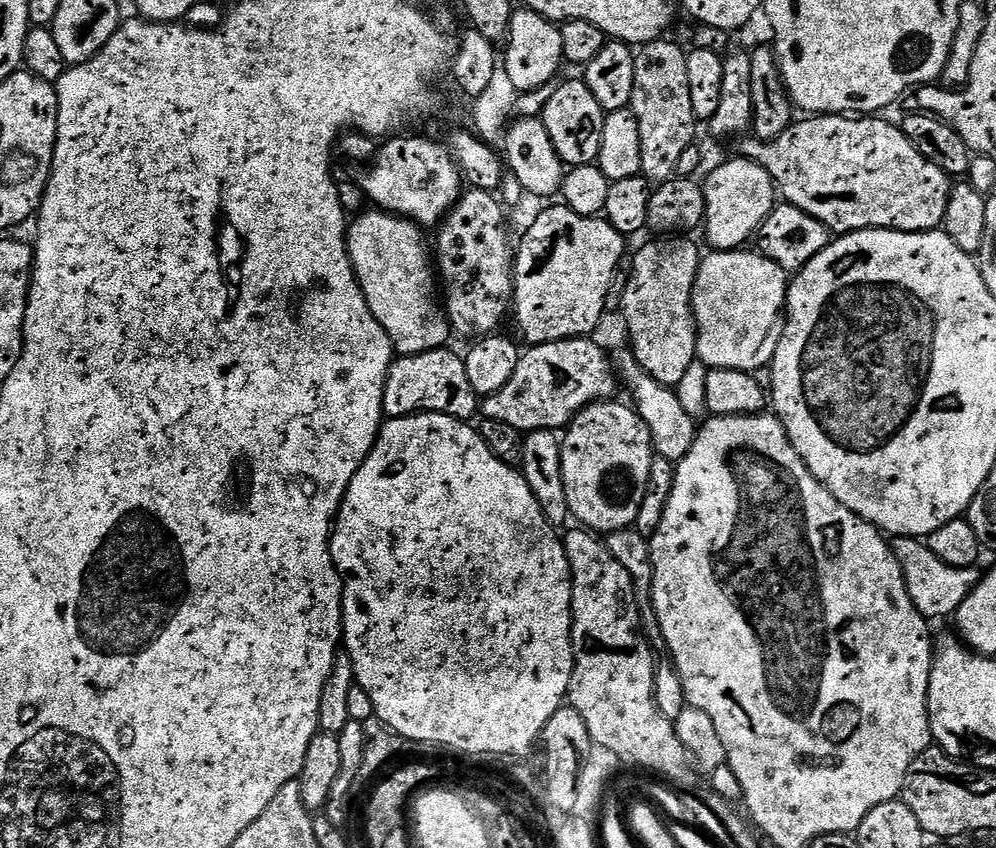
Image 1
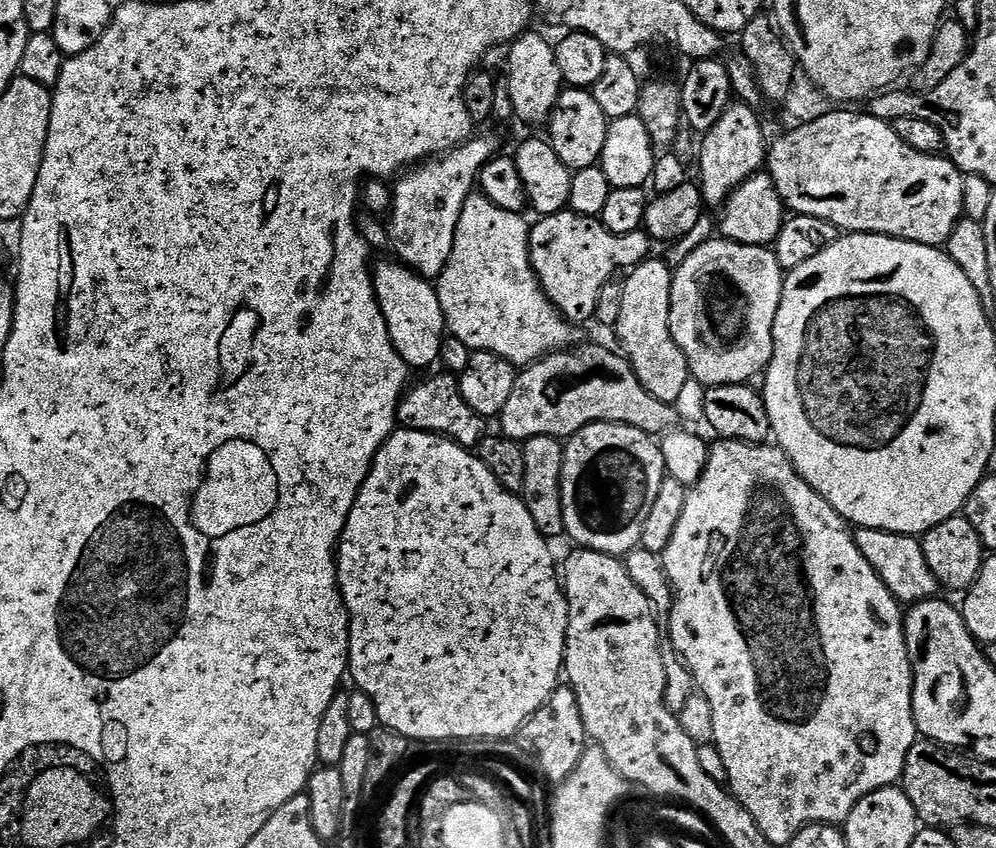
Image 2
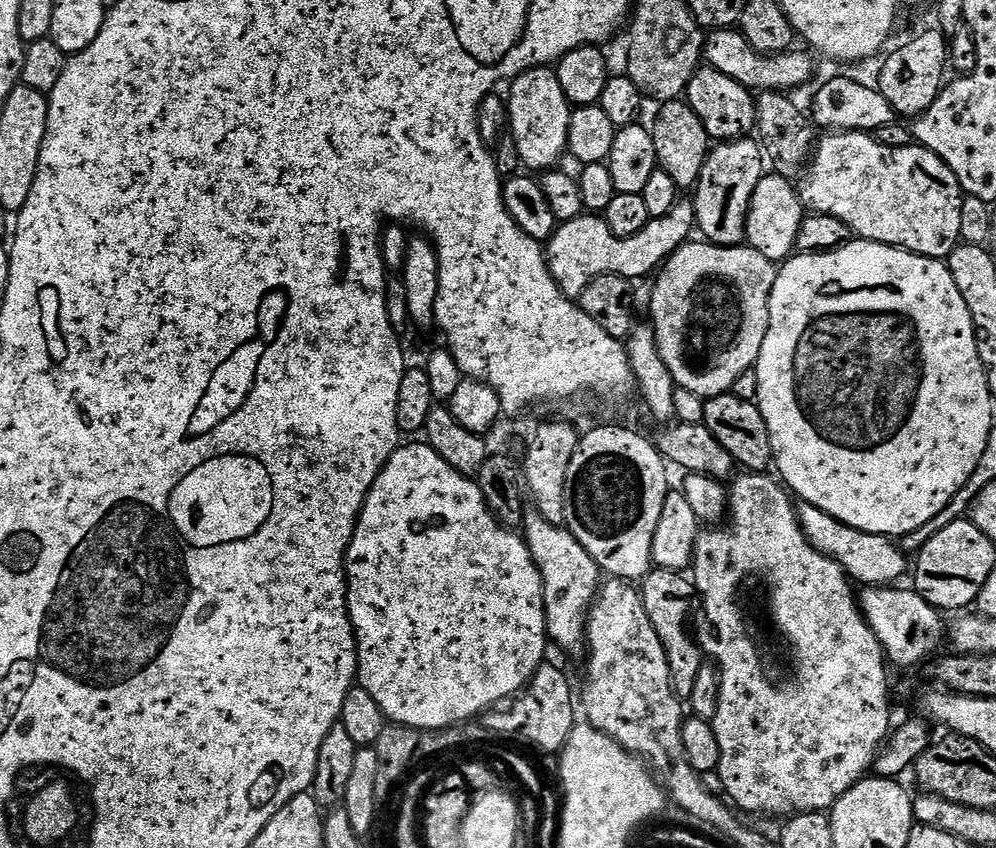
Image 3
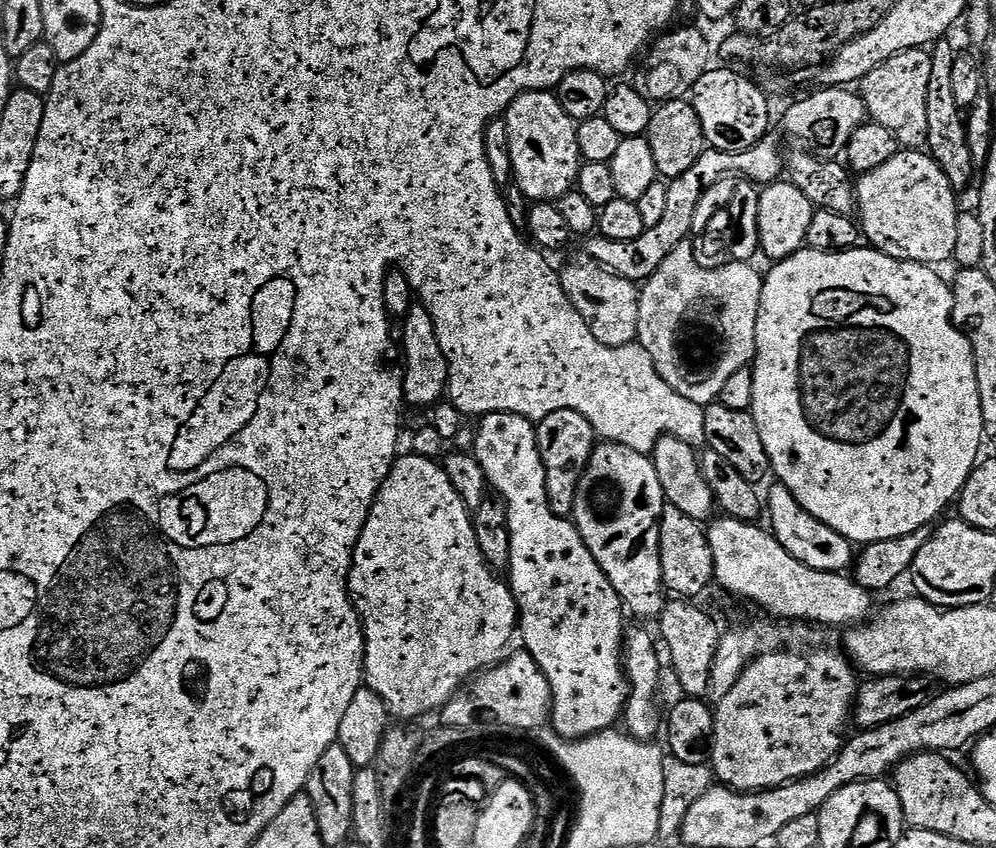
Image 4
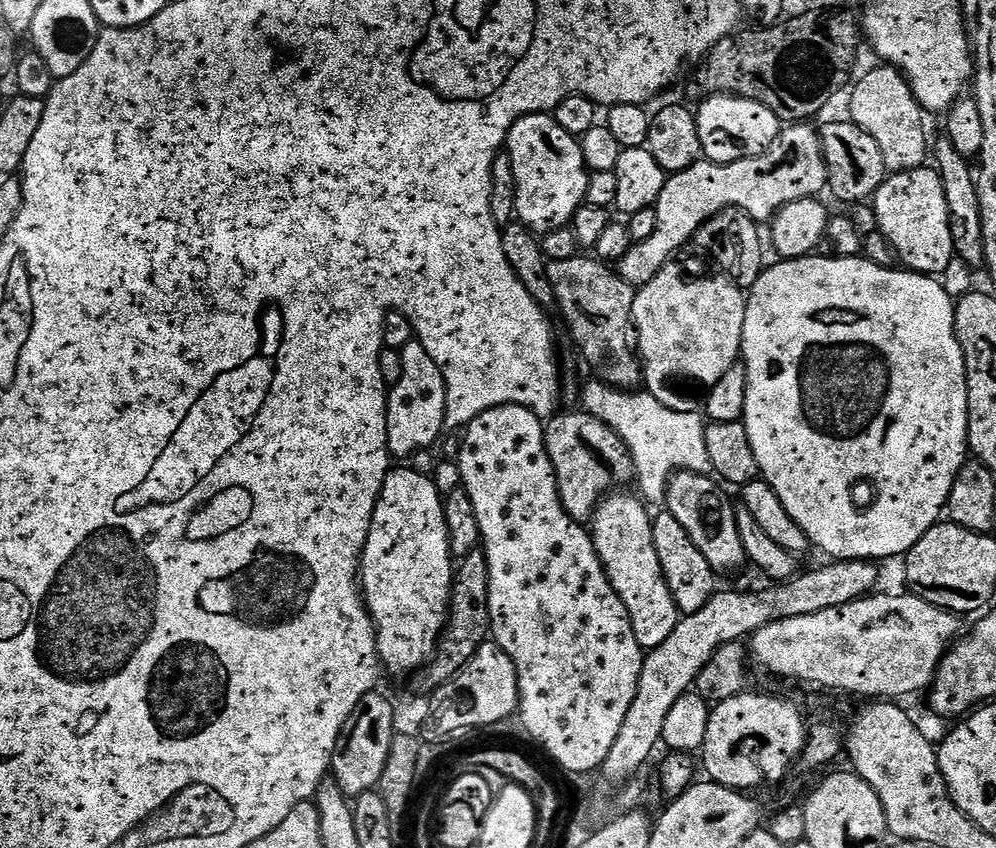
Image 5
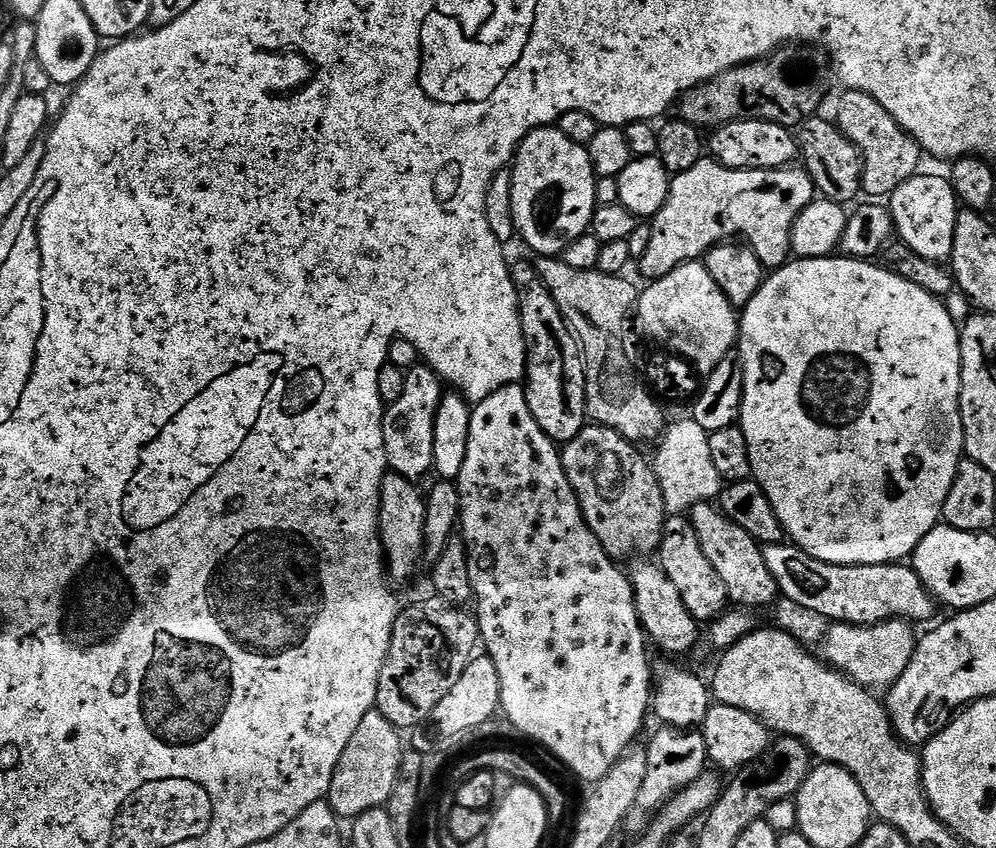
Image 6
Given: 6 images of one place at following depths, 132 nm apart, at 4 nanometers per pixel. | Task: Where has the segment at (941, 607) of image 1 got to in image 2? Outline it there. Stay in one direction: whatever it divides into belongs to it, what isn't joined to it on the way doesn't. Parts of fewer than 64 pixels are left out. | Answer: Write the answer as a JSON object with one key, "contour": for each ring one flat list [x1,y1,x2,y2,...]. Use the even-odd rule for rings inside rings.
{"contour":[[856,528,854,535,858,550,862,550,862,558,866,558,870,566,874,566,882,582,886,582,890,594,894,594,894,598,899,600,901,605,911,606,920,603,921,600,933,599,941,591,934,570,930,570,926,562,924,545,917,537,873,528]]}

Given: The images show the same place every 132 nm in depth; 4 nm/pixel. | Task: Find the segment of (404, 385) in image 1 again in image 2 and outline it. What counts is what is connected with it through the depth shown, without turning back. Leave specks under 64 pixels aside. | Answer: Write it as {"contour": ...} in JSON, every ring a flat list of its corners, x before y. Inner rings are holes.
{"contour":[[440,372,437,376,428,376,421,384,407,389,400,397,396,408,396,419,400,428,413,428,419,432,429,432,450,438,469,450,479,449,485,436,489,435,489,421,462,398,457,377]]}

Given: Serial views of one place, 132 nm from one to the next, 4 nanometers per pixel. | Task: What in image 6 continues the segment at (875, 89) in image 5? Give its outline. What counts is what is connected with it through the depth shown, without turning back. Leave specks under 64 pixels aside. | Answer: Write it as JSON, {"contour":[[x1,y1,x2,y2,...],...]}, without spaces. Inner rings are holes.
{"contour":[[845,91,843,95,840,100,841,108,834,115,834,120,860,148,860,155,864,158,863,191,869,192,872,195,869,197,872,198,891,197,895,188,921,171,920,143,870,94]]}

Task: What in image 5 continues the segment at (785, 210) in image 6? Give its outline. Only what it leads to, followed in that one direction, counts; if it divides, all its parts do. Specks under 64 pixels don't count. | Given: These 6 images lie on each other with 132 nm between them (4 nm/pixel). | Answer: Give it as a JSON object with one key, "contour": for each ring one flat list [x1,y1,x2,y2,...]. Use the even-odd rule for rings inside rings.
{"contour":[[796,122,791,126,785,127,783,131,780,133,780,137,776,139,774,143,772,143,772,147,768,148,762,154,754,157,754,158,746,158,739,159,738,162,732,163,714,163,712,160,707,158,701,158,698,162,694,164,694,166,688,167,684,171,675,172,672,175,669,175,665,179,664,186,662,188,662,193,659,195,658,202,654,205,654,223,651,231,645,240,637,239,630,250,626,250,626,254,621,258,618,262,618,271,623,280,626,283,631,284,633,286,642,286,646,282,650,282,650,278,654,278,654,274,658,274,658,270,662,270,664,265,669,263,673,259,674,255,678,249,680,249,686,242,690,242,693,239,697,229,703,225,706,221,713,218,714,215,717,215,722,210,726,208,740,208,744,209,748,214,750,214,753,219,755,219,760,224,766,224,771,221,771,219,776,215,780,209,784,208,786,205,790,203,790,201,798,201,805,199,813,199,819,197,821,195,820,191,823,188,827,189,829,187,828,182,828,164,824,161,824,147,822,146,822,142,820,141,820,133,813,125,808,122]]}

